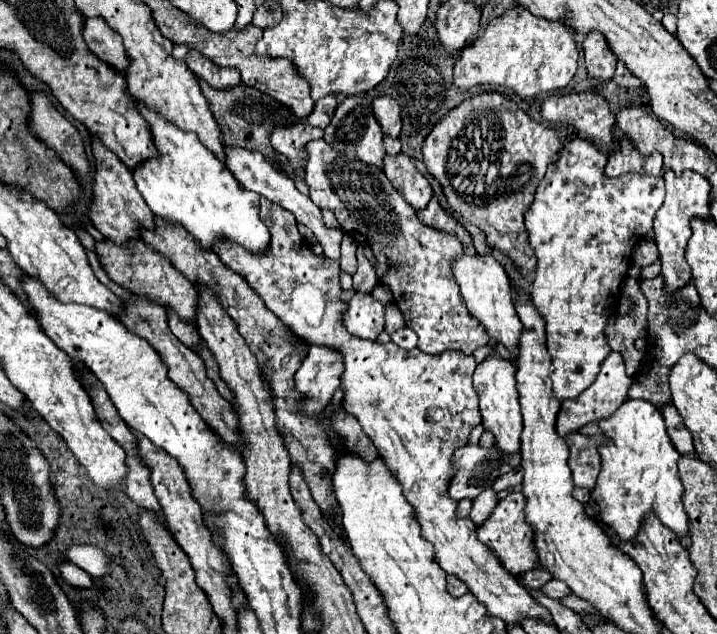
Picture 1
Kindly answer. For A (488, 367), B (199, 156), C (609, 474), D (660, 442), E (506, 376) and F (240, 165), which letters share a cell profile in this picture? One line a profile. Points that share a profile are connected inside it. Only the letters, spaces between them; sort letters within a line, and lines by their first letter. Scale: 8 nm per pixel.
A E
B
C D
F

